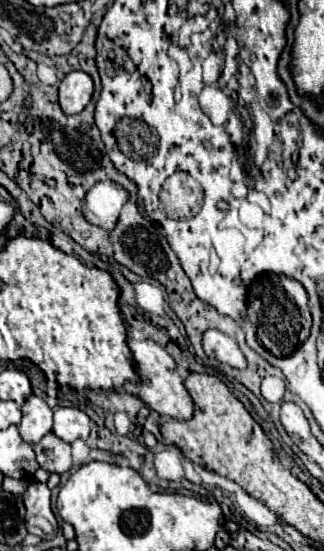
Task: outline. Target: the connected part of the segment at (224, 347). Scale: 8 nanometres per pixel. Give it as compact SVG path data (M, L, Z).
M207 330L203 334L203 348L205 348L205 354L211 356L211 358L217 358L219 362L223 364L229 364L237 370L245 370L247 368L247 360L243 356L243 352L239 350L237 342L219 332L219 330Z

